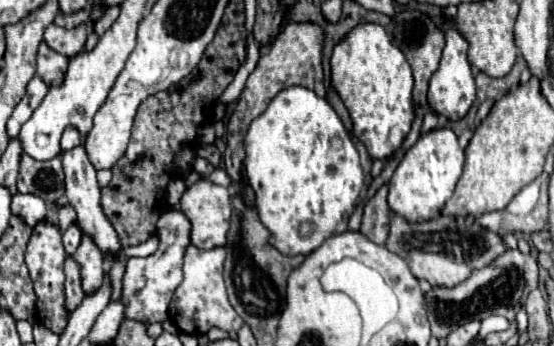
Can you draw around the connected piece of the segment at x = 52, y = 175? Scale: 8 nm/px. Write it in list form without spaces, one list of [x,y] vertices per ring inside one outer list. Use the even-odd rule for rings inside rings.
[[[23,153],[21,157],[21,169],[17,179],[17,189],[21,193],[35,193],[39,195],[47,207],[63,199],[65,195],[65,183],[63,183],[63,165],[61,159],[49,159],[49,161],[37,161]]]

